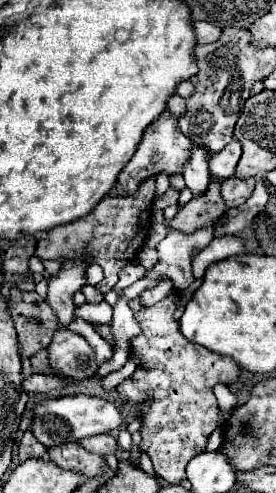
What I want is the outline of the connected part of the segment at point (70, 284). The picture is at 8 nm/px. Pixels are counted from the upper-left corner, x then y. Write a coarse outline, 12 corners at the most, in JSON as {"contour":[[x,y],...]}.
{"contour":[[64,261],[50,279],[46,303],[58,327],[74,319],[74,293],[86,285],[84,265]]}

